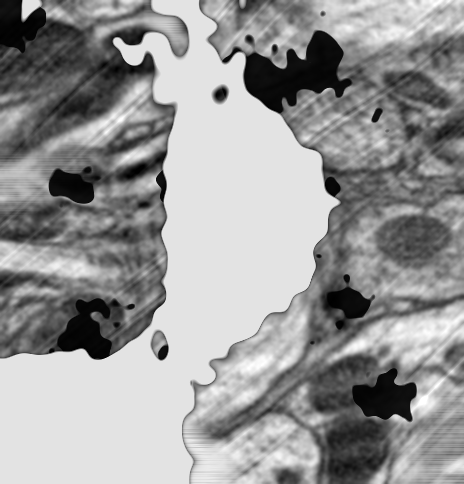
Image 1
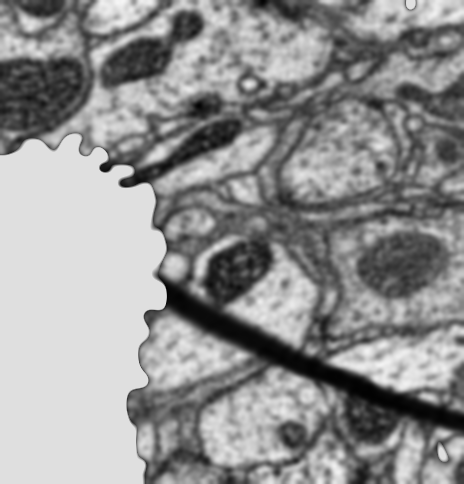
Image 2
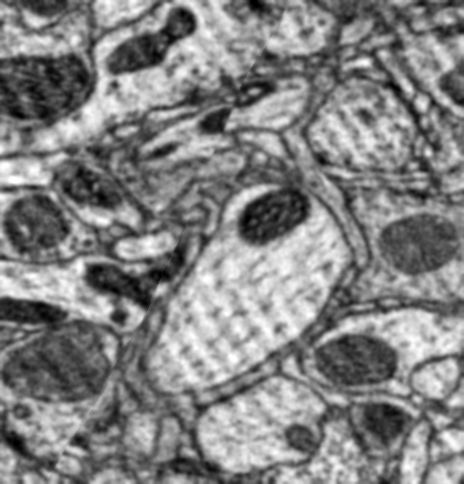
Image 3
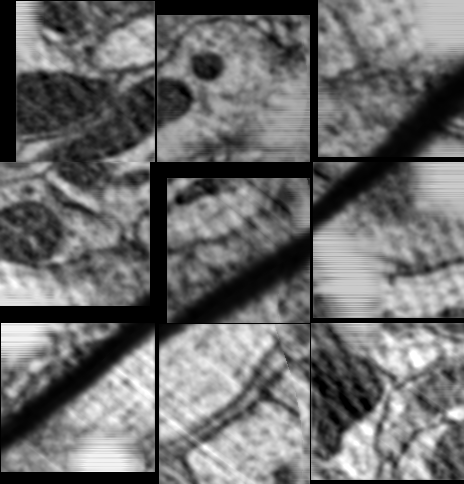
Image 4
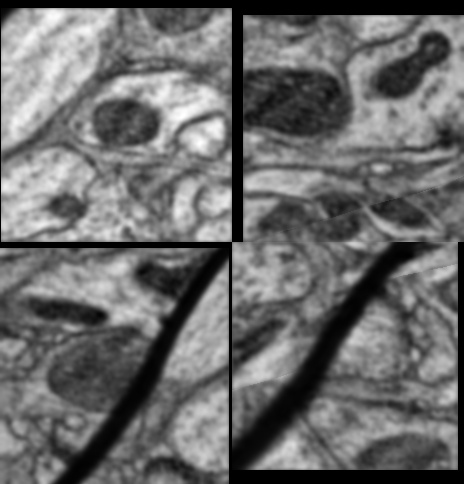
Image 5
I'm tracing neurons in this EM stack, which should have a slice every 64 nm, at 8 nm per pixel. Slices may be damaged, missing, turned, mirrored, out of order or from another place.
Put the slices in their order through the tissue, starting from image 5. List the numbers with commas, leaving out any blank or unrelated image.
5, 3, 2, 1, 4

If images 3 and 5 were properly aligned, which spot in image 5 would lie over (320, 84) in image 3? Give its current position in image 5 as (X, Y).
(305, 337)

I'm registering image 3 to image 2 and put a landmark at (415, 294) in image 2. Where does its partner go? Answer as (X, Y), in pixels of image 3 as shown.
(431, 269)

